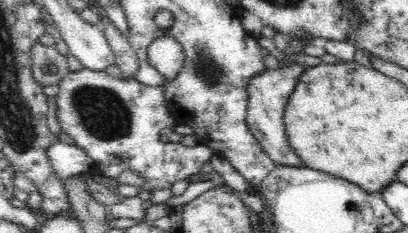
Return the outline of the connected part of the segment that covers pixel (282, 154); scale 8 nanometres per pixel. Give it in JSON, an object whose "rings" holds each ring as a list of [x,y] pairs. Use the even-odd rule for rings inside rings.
{"rings":[[[280,60],[281,67],[276,70],[265,69],[263,73],[255,75],[249,85],[247,85],[247,92],[249,92],[249,103],[246,115],[246,122],[248,123],[250,132],[253,135],[253,140],[257,142],[262,150],[269,156],[271,161],[279,167],[305,167],[305,163],[297,152],[293,150],[289,144],[287,137],[287,130],[284,122],[284,111],[287,105],[289,96],[297,85],[299,76],[306,68],[301,64],[294,62],[287,62]]]}

